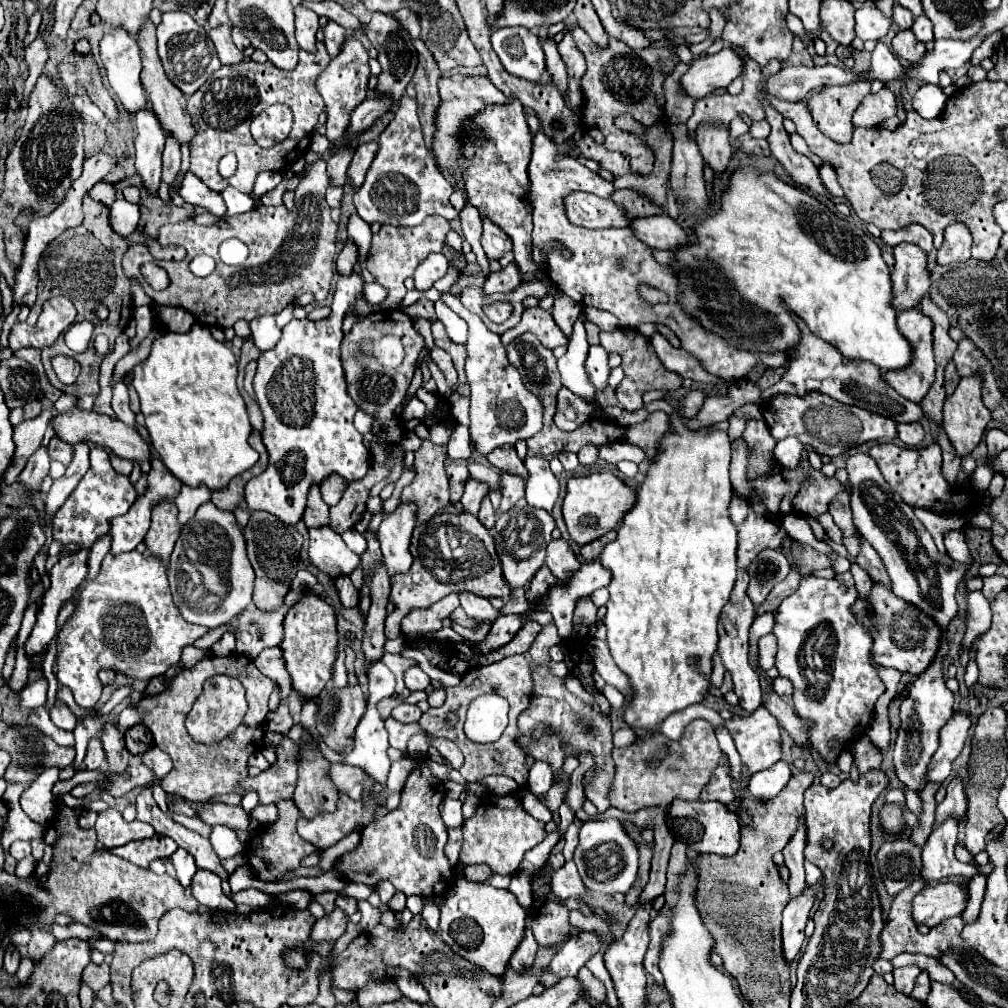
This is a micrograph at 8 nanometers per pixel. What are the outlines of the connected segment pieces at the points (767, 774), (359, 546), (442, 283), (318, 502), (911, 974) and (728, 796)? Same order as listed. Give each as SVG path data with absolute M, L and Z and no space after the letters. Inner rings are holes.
M779 760L775 768L767 768L749 778L749 794L759 802L761 800L769 802L783 790L783 784L787 784L789 778L791 778L791 766Z
M351 528L351 530L343 532L341 536L343 536L345 544L347 544L355 554L359 554L359 556L361 556L361 554L367 550L367 540L365 540L365 536L363 536L363 534L359 534L355 528Z
M449 268L449 272L439 280L439 282L435 282L433 286L437 288L437 290L449 290L453 284L455 284L455 280L457 280L457 276L459 276L459 272L457 272L457 268Z
M313 486L311 492L309 492L307 508L305 508L305 514L303 514L303 522L307 524L307 528L329 526L329 522L331 522L331 518L329 518L329 506L323 502L321 490L317 486Z
M903 966L903 968L893 968L893 976L895 976L895 982L893 986L903 992L905 996L911 994L913 990L913 984L915 984L915 978L921 970L917 966Z
M723 756L713 770L709 782L705 784L699 800L719 800L725 804L731 804L735 800L735 794L731 790L731 778L729 778L729 760Z

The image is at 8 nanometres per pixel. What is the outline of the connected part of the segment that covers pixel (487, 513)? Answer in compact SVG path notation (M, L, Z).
M485 496L483 502L481 502L481 510L479 510L477 518L479 518L479 520L485 524L485 528L489 528L489 530L495 526L497 516L495 516L495 510L493 510L493 506L491 506L491 502L489 502L487 496Z

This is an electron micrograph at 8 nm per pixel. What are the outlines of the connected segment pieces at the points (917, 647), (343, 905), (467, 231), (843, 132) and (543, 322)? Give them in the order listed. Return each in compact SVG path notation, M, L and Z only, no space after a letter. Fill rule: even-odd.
M873 584L869 596L865 600L859 596L851 608L855 612L855 618L859 618L859 622L869 630L873 638L871 654L879 666L909 674L921 674L927 670L939 650L939 640L943 634L931 616L919 612L919 608L913 604L899 600L899 596L895 596L885 584Z
M339 896L337 898L337 908L341 908L347 916L351 916L351 914L355 914L359 908L357 908L357 900L355 898L343 898L343 896Z
M467 204L459 212L459 218L461 218L461 226L463 226L463 236L471 244L471 248L473 248L473 252L477 256L477 264L481 266L481 270L483 270L483 274L487 278L491 270L489 270L489 260L487 260L487 256L485 256L481 244L479 244L479 238L481 238L481 232L483 232L483 224L481 224L479 212L471 204Z
M859 80L859 84L847 86L827 86L811 94L807 108L813 116L813 122L827 138L839 144L847 144L853 136L851 116L869 90L869 80Z
M539 306L527 308L523 312L521 322L515 328L507 330L501 336L501 340L503 340L503 344L509 344L511 340L515 340L515 336L525 334L525 332L535 334L541 340L541 344L547 346L547 348L555 348L555 346L565 346L567 344L567 336L559 330L559 326L555 324L551 312L541 310Z

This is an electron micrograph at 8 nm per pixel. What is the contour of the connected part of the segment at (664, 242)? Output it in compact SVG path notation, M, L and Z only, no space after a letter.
M649 216L639 218L631 224L637 238L651 248L661 250L675 250L679 246L687 246L689 238L687 232L669 216Z

